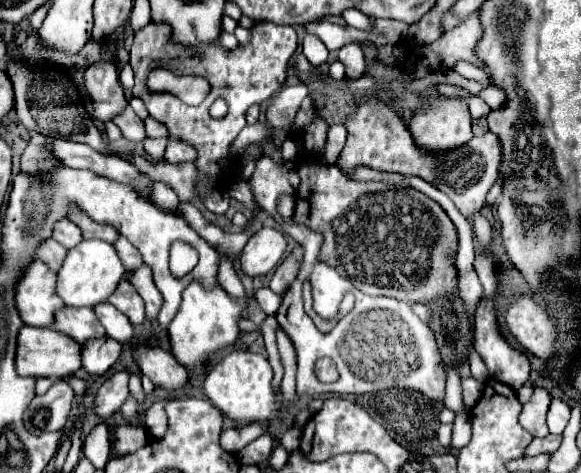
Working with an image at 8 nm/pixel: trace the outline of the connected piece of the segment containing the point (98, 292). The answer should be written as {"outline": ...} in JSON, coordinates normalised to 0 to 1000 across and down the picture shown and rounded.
{"outline":[[[141,507],[134,520],[120,524],[103,571],[96,575],[96,617],[117,647],[165,647],[179,638],[210,592],[217,567],[207,558],[193,516],[176,507]]]}

